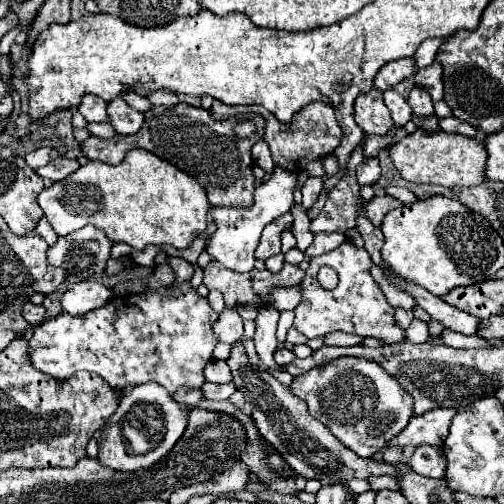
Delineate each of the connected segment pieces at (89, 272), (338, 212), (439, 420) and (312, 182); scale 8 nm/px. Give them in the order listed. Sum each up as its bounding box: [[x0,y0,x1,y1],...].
[[47,225,113,279],[309,145,363,233],[391,407,457,447],[303,177,323,209]]

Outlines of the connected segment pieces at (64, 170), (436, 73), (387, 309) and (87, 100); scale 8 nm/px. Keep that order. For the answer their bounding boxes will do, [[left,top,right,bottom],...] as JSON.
[[35,157,79,181],[415,61,443,101],[293,241,405,345],[79,95,109,123]]

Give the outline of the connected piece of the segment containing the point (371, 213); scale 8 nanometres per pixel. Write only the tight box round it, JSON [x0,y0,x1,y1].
[365,195,403,227]

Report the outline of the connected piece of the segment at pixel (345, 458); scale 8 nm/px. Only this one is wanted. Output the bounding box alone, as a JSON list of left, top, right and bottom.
[227,343,399,485]

